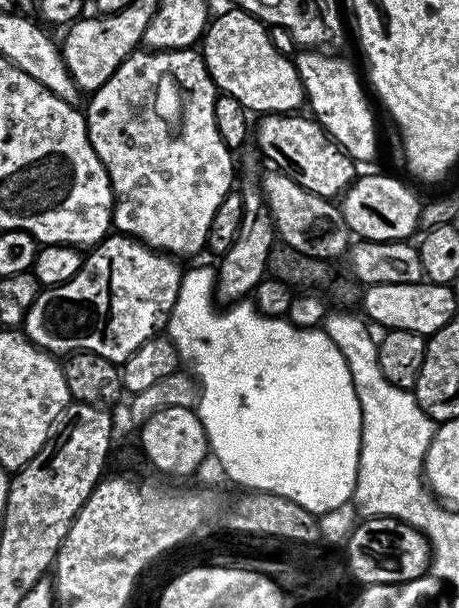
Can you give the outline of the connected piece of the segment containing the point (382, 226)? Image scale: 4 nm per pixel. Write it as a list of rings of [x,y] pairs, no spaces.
[[[365,174],[362,178],[360,175],[344,191],[339,205],[346,226],[358,239],[367,242],[403,242],[412,239],[421,226],[422,199],[417,199],[416,192],[393,174]]]

